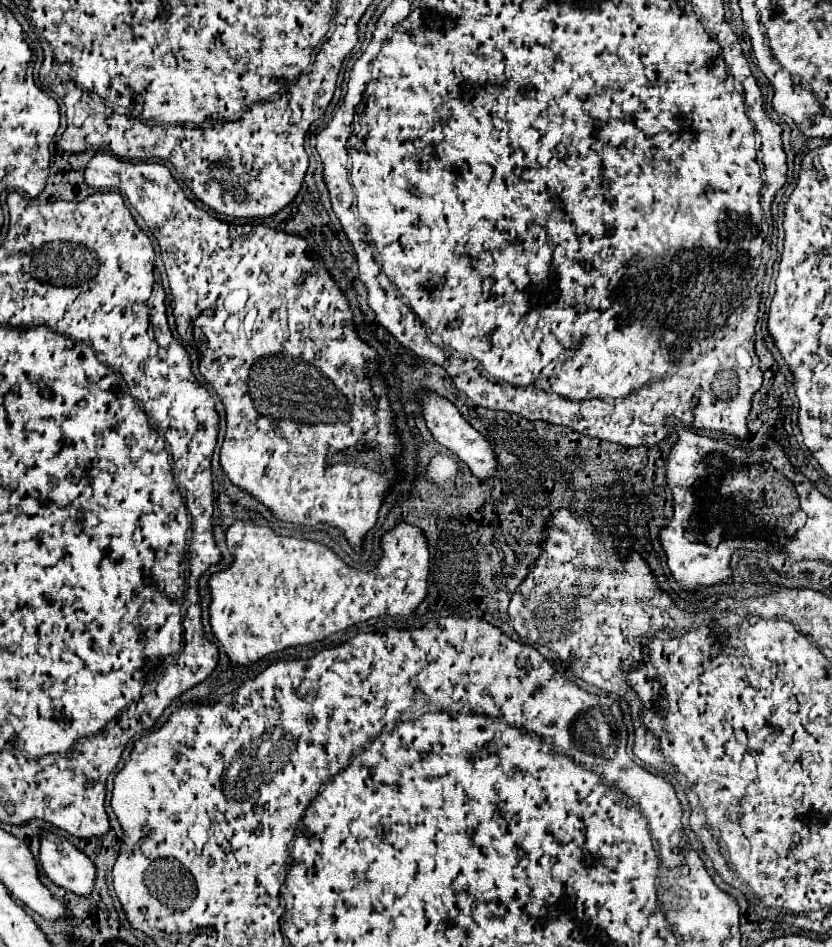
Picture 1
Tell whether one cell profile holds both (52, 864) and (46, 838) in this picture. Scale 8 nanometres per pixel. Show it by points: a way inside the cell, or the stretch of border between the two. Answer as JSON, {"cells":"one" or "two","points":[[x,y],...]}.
{"cells":"one","points":[[46,851]]}

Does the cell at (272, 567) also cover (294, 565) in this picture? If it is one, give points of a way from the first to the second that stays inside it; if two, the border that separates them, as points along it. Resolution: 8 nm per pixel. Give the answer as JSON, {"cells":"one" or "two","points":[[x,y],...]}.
{"cells":"one","points":[[283,564]]}

